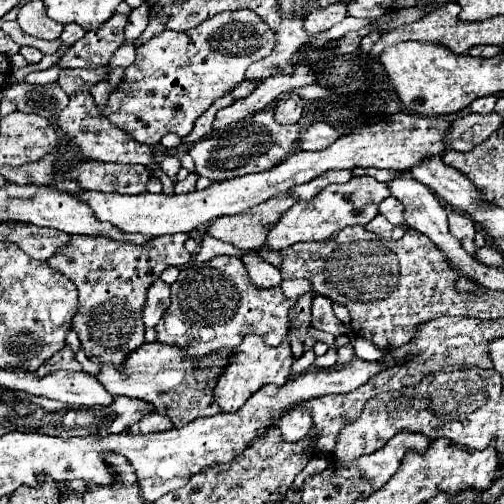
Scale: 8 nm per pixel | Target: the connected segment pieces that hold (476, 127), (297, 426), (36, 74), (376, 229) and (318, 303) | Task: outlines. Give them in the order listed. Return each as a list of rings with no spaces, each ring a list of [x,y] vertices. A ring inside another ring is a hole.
[[[497,113],[489,115],[465,115],[461,119],[455,119],[451,123],[449,133],[445,135],[445,149],[453,151],[471,151],[475,145],[483,143],[499,125],[503,119]]]
[[[305,409],[291,411],[291,415],[287,415],[287,419],[283,419],[283,423],[279,423],[279,429],[281,429],[281,435],[285,441],[299,441],[299,439],[307,437],[311,427],[313,427],[313,419],[311,419],[309,411],[305,411]]]
[[[53,65],[53,67],[45,69],[45,71],[33,71],[33,73],[29,73],[25,77],[25,83],[33,83],[33,85],[35,83],[53,83],[53,81],[57,81],[59,71],[61,71],[59,65]]]
[[[383,217],[373,219],[373,221],[367,225],[367,229],[369,229],[371,233],[383,237],[383,239],[401,239],[403,233],[405,233],[405,229],[399,229],[399,227],[395,227],[395,225],[391,225],[391,223],[389,223],[387,219],[383,219]]]
[[[317,295],[313,299],[313,321],[311,321],[311,325],[319,331],[327,331],[327,333],[333,333],[333,335],[345,333],[343,323],[333,315],[331,299],[321,297],[321,295]]]

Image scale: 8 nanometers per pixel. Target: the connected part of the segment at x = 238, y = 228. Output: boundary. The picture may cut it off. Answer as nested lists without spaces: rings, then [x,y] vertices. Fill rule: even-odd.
[[[289,191],[275,195],[267,199],[261,205],[255,205],[253,209],[241,211],[237,215],[229,215],[223,219],[215,219],[209,225],[209,235],[215,239],[221,239],[225,243],[231,243],[239,249],[259,249],[265,243],[267,229],[277,223],[281,213],[285,213],[293,203],[295,195]]]

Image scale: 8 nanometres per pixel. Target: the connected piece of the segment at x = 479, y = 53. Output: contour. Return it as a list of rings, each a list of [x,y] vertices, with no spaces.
[[[479,45],[479,47],[471,47],[471,51],[467,51],[467,55],[471,57],[493,57],[499,55],[501,47],[497,45]]]

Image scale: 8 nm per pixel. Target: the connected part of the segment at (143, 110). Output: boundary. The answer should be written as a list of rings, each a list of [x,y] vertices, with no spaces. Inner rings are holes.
[[[249,9],[219,13],[183,33],[165,29],[137,47],[135,63],[125,69],[123,81],[111,93],[103,115],[117,127],[123,127],[123,131],[135,135],[139,143],[151,147],[167,133],[185,137],[219,97],[245,81],[247,67],[267,57],[273,47],[273,31]]]

